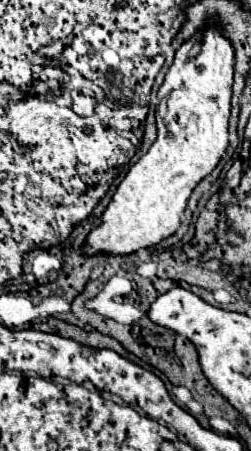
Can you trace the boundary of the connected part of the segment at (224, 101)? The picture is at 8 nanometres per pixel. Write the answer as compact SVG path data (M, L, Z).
M207 25L201 31L201 37L197 41L195 51L195 37L183 43L177 53L175 61L157 93L157 139L151 145L151 149L135 163L131 165L129 173L117 187L111 203L101 215L101 225L91 229L87 239L81 245L81 255L93 257L93 255L131 255L139 249L153 247L159 241L171 237L179 225L181 215L187 207L187 199L193 193L195 185L209 175L215 165L221 161L223 153L229 145L229 113L231 113L231 95L233 95L233 47L231 43L221 35L219 25Z

